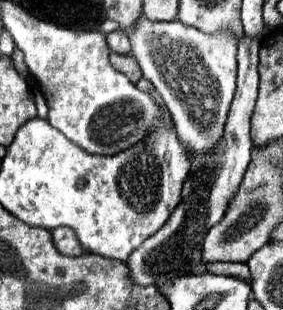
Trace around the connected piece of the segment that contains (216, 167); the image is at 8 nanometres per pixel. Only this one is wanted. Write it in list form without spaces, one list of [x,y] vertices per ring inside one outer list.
[[[248,36],[240,40],[238,44],[238,90],[236,90],[236,96],[234,96],[234,102],[230,106],[230,114],[226,120],[224,142],[220,142],[216,150],[204,156],[192,158],[192,168],[182,188],[182,204],[174,210],[170,220],[154,234],[154,238],[148,238],[148,242],[144,242],[144,246],[140,246],[140,250],[134,250],[132,258],[128,258],[126,264],[136,284],[160,286],[168,278],[196,272],[200,268],[204,238],[208,230],[224,216],[224,210],[228,208],[232,194],[236,194],[238,184],[250,164],[250,152],[252,152],[250,116],[252,116],[256,94],[258,94],[258,48],[260,48],[258,40],[252,40]]]

